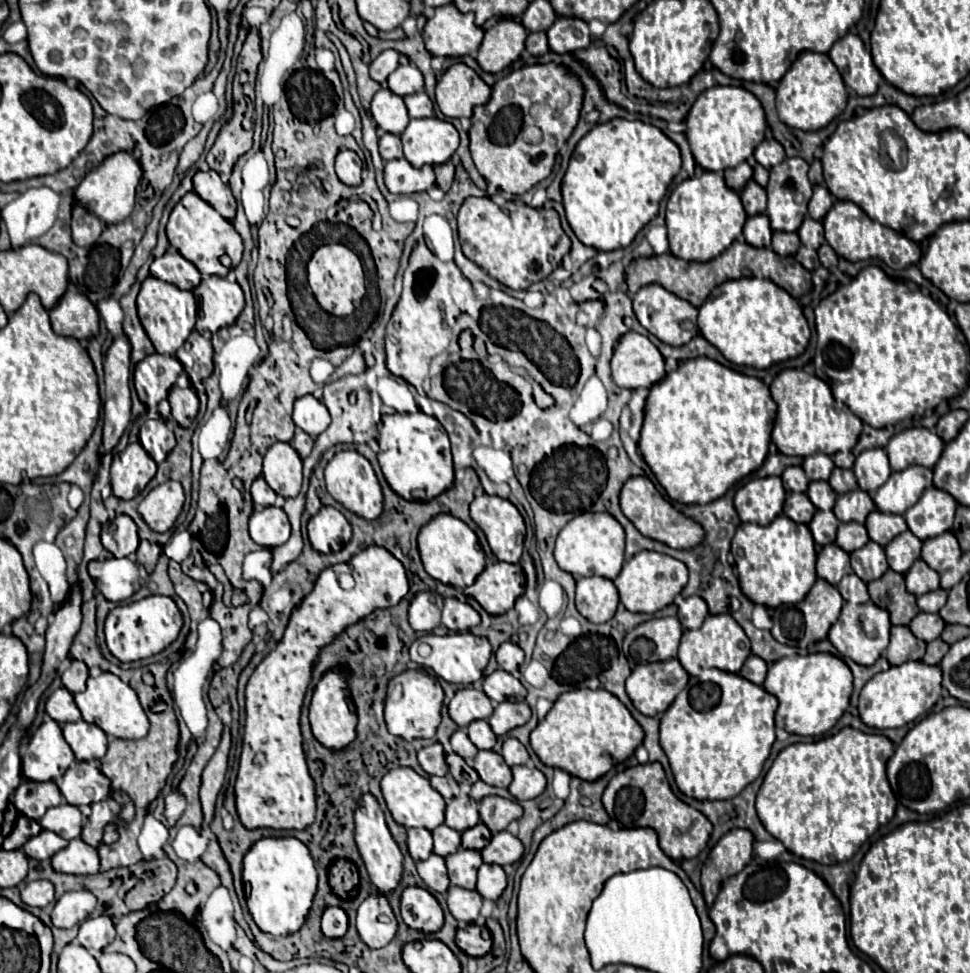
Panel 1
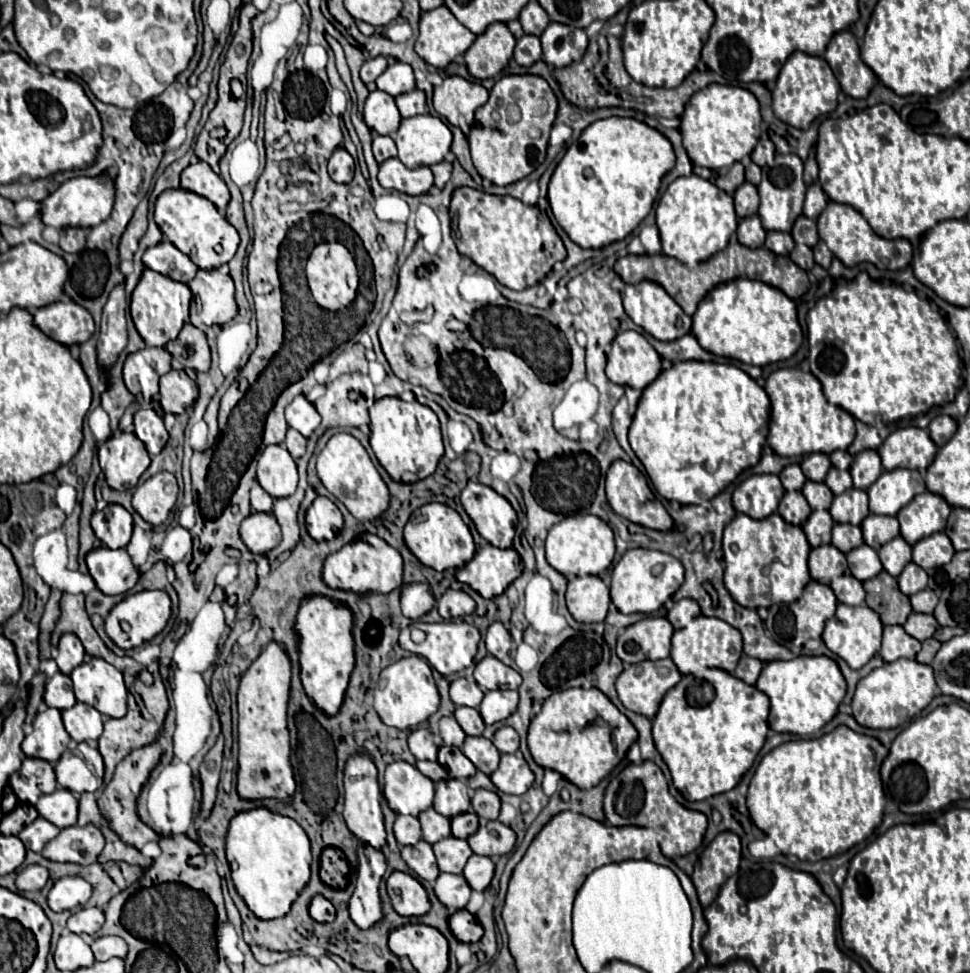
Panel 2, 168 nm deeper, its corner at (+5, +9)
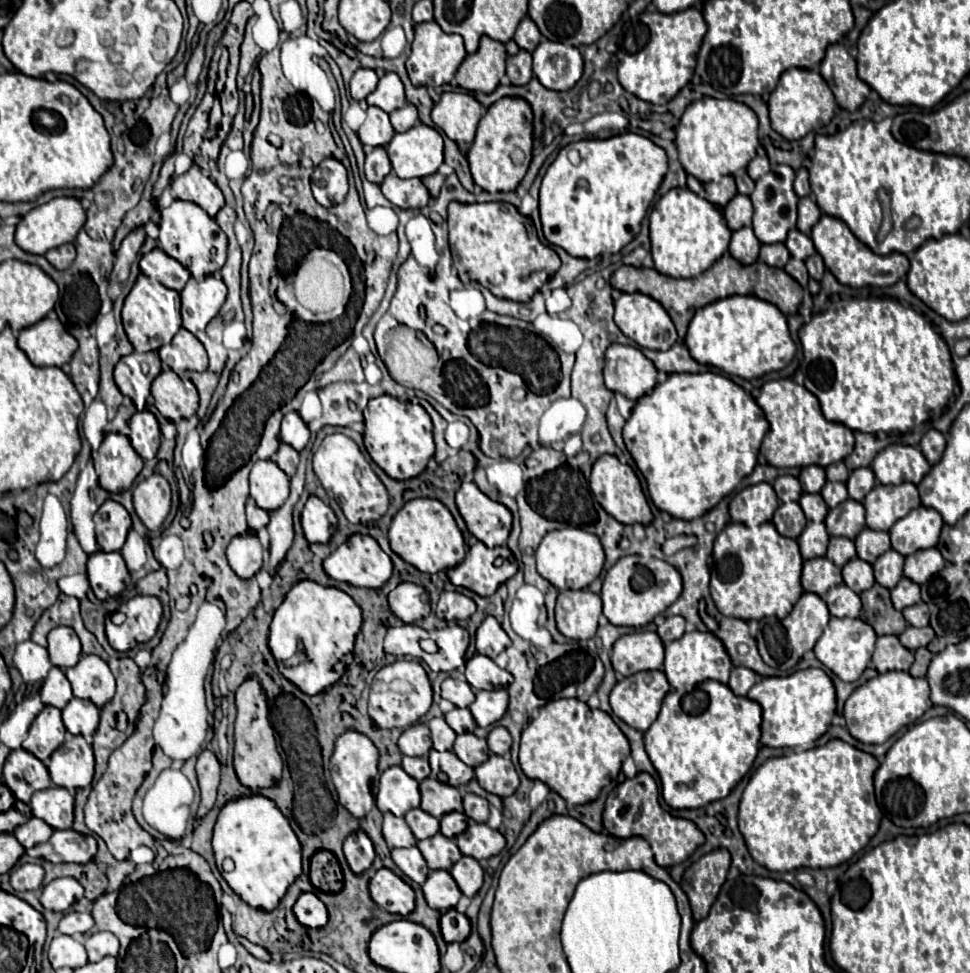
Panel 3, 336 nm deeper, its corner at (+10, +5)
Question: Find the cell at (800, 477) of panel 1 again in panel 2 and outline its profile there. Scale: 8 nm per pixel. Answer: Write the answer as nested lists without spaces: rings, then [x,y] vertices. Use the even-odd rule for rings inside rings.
[[[787,465],[787,467],[779,473],[779,479],[781,479],[781,483],[783,483],[783,487],[785,487],[787,491],[801,491],[803,483],[807,481],[799,465]]]

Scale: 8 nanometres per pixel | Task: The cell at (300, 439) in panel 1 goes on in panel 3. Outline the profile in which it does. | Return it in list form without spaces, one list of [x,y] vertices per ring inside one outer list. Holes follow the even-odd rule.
[[[280,443],[280,447],[278,447],[278,451],[276,451],[276,455],[272,457],[276,463],[278,463],[278,467],[286,473],[286,475],[294,475],[296,473],[296,465],[298,465],[298,459],[300,459],[300,455],[298,455],[298,451],[296,449],[292,449],[288,443]]]

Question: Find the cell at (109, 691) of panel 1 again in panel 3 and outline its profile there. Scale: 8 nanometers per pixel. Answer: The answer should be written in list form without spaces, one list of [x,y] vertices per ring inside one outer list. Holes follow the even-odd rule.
[[[82,655],[82,659],[66,671],[72,691],[80,699],[104,707],[116,693],[116,681],[110,667],[96,655]]]

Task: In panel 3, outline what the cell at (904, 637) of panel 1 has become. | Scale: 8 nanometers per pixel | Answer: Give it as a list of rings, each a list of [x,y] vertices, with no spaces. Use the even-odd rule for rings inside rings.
[[[880,635],[876,641],[876,651],[872,655],[872,665],[878,673],[886,673],[892,669],[908,671],[914,663],[914,653],[900,645],[896,635]]]

